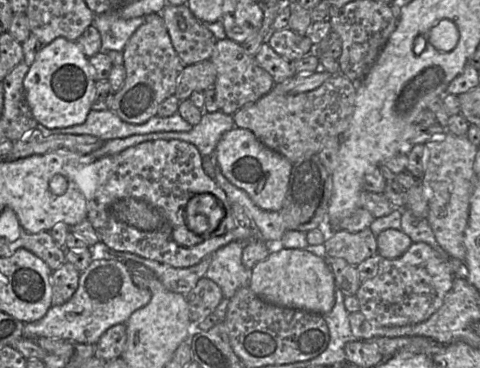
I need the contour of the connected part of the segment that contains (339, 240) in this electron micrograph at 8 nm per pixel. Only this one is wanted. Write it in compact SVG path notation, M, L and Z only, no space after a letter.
M370 227L355 233L339 229L332 232L325 230L323 244L327 255L343 258L353 266L378 253L376 237Z

